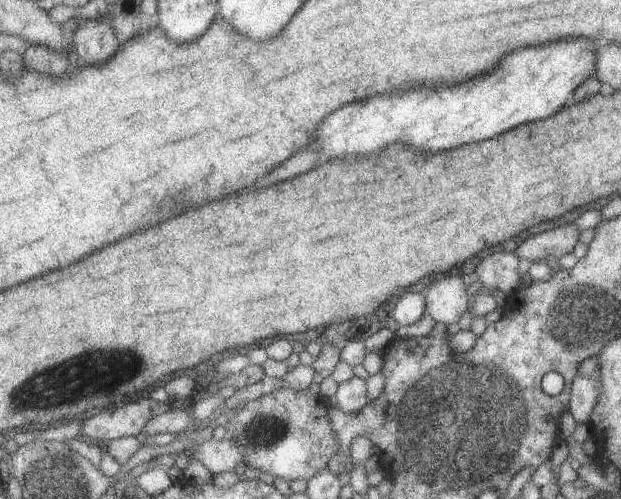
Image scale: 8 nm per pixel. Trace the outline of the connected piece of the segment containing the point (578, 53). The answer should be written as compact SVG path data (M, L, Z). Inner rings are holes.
M575 37L575 39L551 41L547 45L523 47L511 53L505 53L505 57L497 63L497 67L491 73L485 73L485 75L481 73L477 77L473 75L473 79L467 79L455 85L445 87L441 83L441 87L425 87L425 89L409 91L401 95L379 95L373 99L347 105L341 111L335 111L333 115L329 115L325 121L321 121L319 131L317 131L319 151L327 159L345 157L345 155L381 155L389 145L397 141L397 143L413 145L423 151L427 149L427 153L441 153L441 151L449 151L461 145L481 143L485 139L497 137L503 131L509 131L527 121L547 119L549 115L557 113L563 107L567 97L581 83L595 76L597 46L600 44L593 39Z

